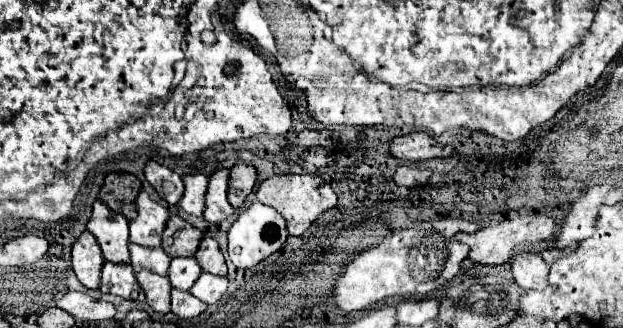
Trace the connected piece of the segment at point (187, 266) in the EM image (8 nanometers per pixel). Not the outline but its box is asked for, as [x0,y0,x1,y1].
[168,257,202,291]

